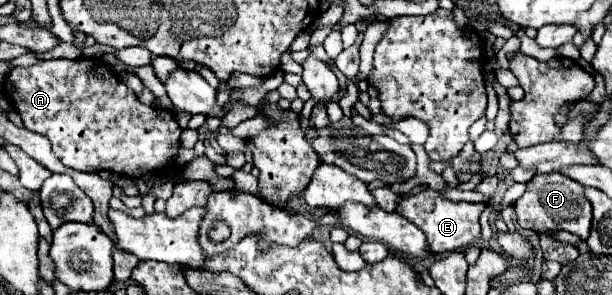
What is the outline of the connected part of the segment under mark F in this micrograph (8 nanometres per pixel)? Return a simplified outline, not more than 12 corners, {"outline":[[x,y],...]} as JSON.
{"outline":[[562,173],[534,175],[514,203],[520,227],[588,239],[584,187]]}

